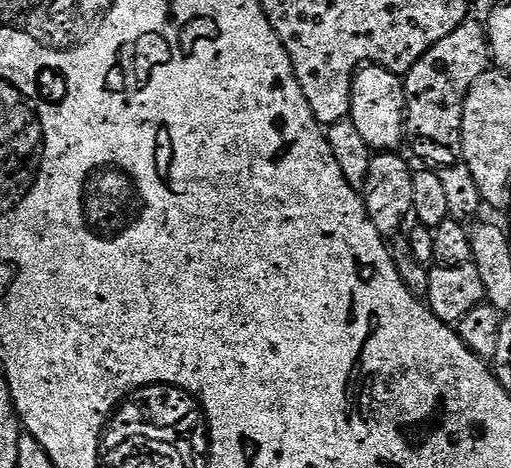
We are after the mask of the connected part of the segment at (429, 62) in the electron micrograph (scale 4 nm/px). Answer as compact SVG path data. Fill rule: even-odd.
M474 17L467 18L444 41L436 41L416 65L406 72L404 86L406 88L406 134L405 142L410 143L410 151L418 159L423 159L423 164L433 165L441 169L451 167L453 163L459 162L462 153L462 122L464 121L464 101L476 85L476 81L484 72L491 70L492 60L490 58L490 40L486 37L486 28L481 22L477 23Z

